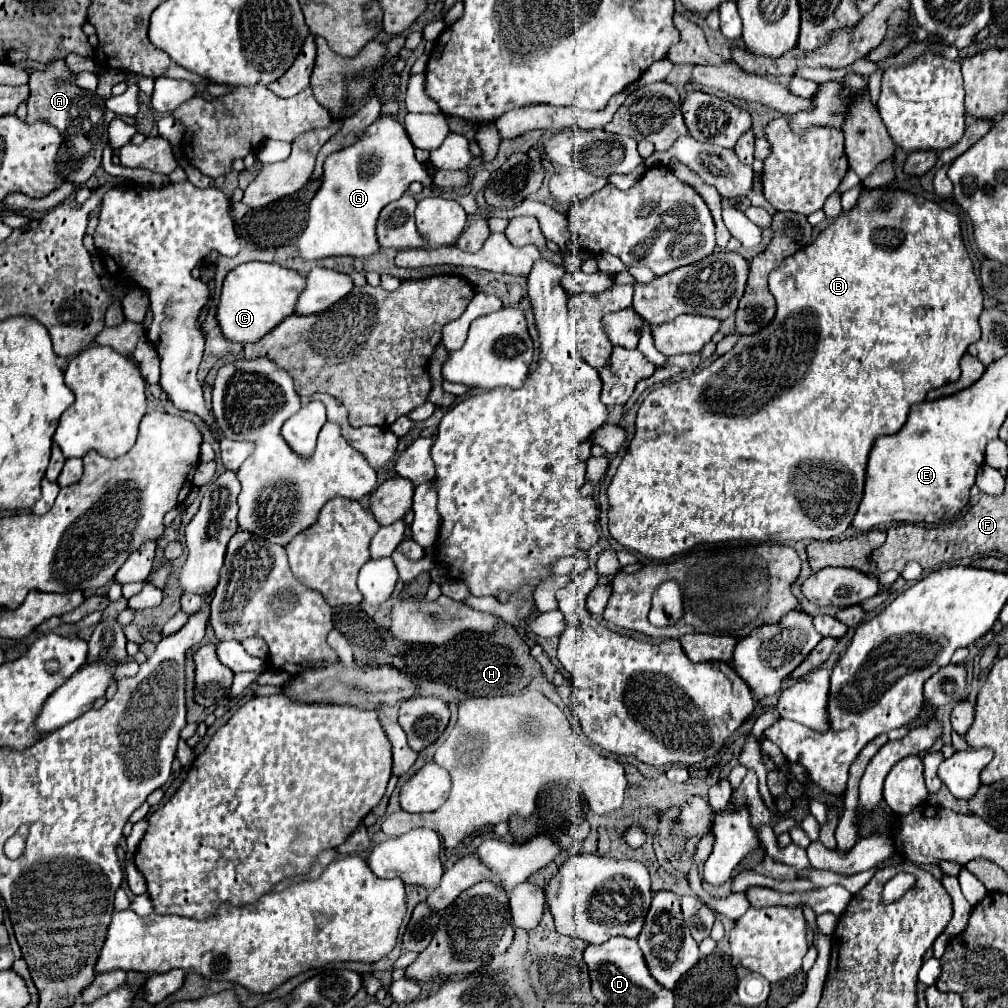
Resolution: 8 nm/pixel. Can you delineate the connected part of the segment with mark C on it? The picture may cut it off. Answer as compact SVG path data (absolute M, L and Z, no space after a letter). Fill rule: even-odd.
M242 263L234 267L222 285L220 301L216 307L216 321L222 335L232 343L256 343L268 331L272 331L284 317L292 315L300 291L306 287L306 279L292 269L284 269L276 263Z

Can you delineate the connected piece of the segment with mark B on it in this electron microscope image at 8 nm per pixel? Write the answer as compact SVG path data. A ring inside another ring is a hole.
M870 189L868 193L862 193L860 199L858 199L858 205L850 211L844 211L830 227L826 227L818 239L808 245L806 249L794 253L792 257L784 259L782 265L778 269L774 269L770 273L770 293L774 295L776 299L776 315L774 319L764 327L760 329L760 333L754 333L754 335L744 335L738 339L738 343L728 351L724 353L722 357L718 357L712 365L704 367L700 373L696 375L690 375L690 377L684 377L684 379L678 379L674 383L668 383L664 387L658 387L654 391L650 391L650 395L644 399L644 403L640 405L638 409L638 417L636 417L636 431L634 431L634 437L630 441L630 447L628 447L628 453L624 455L610 487L608 487L608 527L610 527L610 535L624 547L632 549L632 551L638 551L646 557L654 557L654 559L668 559L672 555L678 555L683 551L690 550L694 546L700 543L718 543L718 541L732 541L732 539L746 539L746 541L776 541L776 543L782 543L782 541L802 541L802 539L808 539L808 541L828 541L832 537L838 537L842 535L850 523L852 523L852 517L860 505L860 499L862 499L862 491L864 491L864 477L866 477L866 459L868 459L868 453L874 445L874 441L882 435L894 435L896 431L900 431L908 419L908 413L910 413L910 407L914 403L920 403L926 399L926 393L934 387L942 387L946 383L952 383L960 377L960 359L962 355L968 351L968 345L976 343L980 339L980 313L982 313L982 289L978 285L978 279L974 279L974 271L972 271L972 261L968 257L968 251L962 243L962 235L960 235L960 219L948 211L944 211L940 205L936 205L934 201L926 201L924 197L920 195L912 195L912 193L904 193L904 191L880 191L880 189Z

